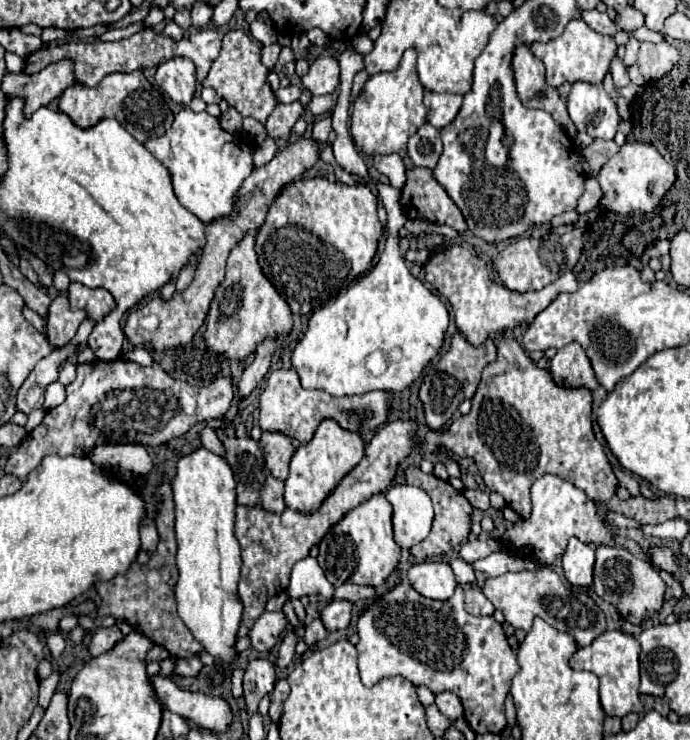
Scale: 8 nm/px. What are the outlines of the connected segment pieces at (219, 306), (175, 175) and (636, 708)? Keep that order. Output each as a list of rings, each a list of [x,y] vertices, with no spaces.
[[[255,232],[247,236],[231,250],[227,260],[227,276],[215,292],[207,320],[205,320],[205,344],[211,352],[229,360],[243,362],[257,346],[267,338],[285,336],[293,328],[293,314],[287,302],[279,296],[273,284],[263,276],[255,254]]]
[[[185,106],[175,114],[173,126],[163,136],[149,140],[145,148],[169,170],[177,200],[205,224],[237,216],[239,186],[255,168],[255,144],[251,138],[245,134],[233,136],[221,128],[219,118],[207,112],[193,112]]]
[[[607,630],[599,638],[595,638],[589,646],[579,648],[571,656],[569,666],[573,670],[587,670],[597,674],[601,688],[599,688],[599,700],[601,708],[607,716],[619,716],[623,718],[625,714],[643,712],[643,704],[639,700],[639,652],[641,646],[639,642],[621,630]]]

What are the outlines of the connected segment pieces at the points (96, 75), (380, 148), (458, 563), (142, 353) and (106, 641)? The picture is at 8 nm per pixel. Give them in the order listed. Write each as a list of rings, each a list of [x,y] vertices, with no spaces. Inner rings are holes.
[[[143,28],[141,32],[133,34],[131,38],[123,38],[119,42],[93,40],[93,42],[69,42],[69,44],[61,44],[61,46],[43,46],[41,50],[37,50],[25,58],[23,74],[37,74],[41,68],[45,68],[53,62],[73,60],[75,82],[91,88],[91,86],[99,84],[99,80],[103,76],[113,74],[113,72],[133,72],[133,70],[145,70],[145,68],[159,66],[175,56],[173,50],[175,50],[175,42],[171,38],[159,34],[153,28]]]
[[[407,50],[397,70],[379,72],[371,76],[365,82],[359,98],[353,102],[349,132],[351,132],[353,144],[363,154],[375,156],[375,154],[397,152],[399,156],[407,156],[409,136],[413,136],[419,130],[419,126],[427,122],[427,108],[423,106],[425,90],[419,82],[415,60],[417,60],[417,54],[413,50]]]
[[[457,558],[451,562],[451,568],[453,568],[459,584],[475,584],[475,572],[469,562],[465,562],[463,558]]]
[[[137,346],[137,348],[123,348],[121,350],[121,356],[131,360],[131,362],[137,362],[141,366],[149,366],[153,364],[153,358],[149,356],[149,352],[143,348],[143,346]]]
[[[117,626],[99,628],[99,630],[93,634],[89,652],[91,652],[91,656],[101,656],[101,654],[109,652],[119,640],[123,640],[123,634],[121,634],[121,630],[119,630]]]

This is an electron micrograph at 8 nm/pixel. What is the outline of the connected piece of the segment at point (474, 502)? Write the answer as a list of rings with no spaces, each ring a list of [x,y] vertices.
[[[465,489],[464,496],[474,508],[486,511],[490,507],[489,494],[480,489]]]

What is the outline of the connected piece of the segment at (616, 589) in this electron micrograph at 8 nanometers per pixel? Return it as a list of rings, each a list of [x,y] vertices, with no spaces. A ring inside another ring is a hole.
[[[597,546],[595,556],[597,562],[593,574],[593,590],[599,598],[603,598],[607,604],[613,604],[631,624],[641,624],[643,620],[659,612],[665,600],[667,586],[647,560],[641,560],[633,556],[629,550],[617,546]]]

